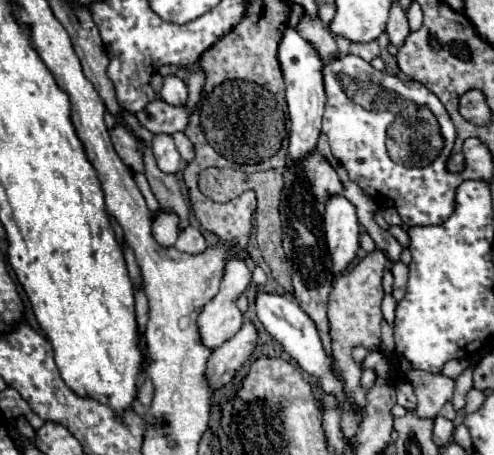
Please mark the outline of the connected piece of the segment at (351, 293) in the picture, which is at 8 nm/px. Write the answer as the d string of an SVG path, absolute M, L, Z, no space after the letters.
M374 250L366 258L362 258L350 272L342 274L330 292L330 302L328 302L328 320L330 320L330 336L332 336L332 358L336 364L336 370L342 374L346 388L354 394L356 404L362 410L362 417L366 417L365 390L360 386L360 376L362 370L356 366L352 358L352 348L354 346L364 346L366 350L378 350L380 348L380 324L382 324L382 272L386 266L388 258L384 252Z

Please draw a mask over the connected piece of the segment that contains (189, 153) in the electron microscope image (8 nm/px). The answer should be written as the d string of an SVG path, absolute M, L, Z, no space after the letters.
M176 132L172 138L174 138L174 142L176 142L176 148L178 148L180 156L182 156L186 162L190 162L190 160L196 156L190 138L188 138L184 132Z

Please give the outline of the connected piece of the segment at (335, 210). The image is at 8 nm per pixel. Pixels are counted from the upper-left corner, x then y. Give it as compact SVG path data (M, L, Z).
M336 194L328 200L324 214L324 230L328 250L334 262L332 272L338 274L356 258L356 250L360 248L360 224L356 218L356 208L342 194Z

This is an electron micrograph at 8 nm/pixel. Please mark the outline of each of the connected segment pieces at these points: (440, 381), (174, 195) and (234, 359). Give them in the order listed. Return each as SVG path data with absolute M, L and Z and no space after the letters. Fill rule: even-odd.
M406 358L398 360L398 370L408 382L414 386L414 394L418 398L416 412L420 418L436 418L440 408L452 400L454 380L444 374L424 374L424 370L412 370Z
M142 144L144 150L144 164L146 164L146 178L150 182L150 188L154 192L154 196L158 198L160 206L166 212L174 212L178 216L178 230L182 232L188 226L188 216L190 216L190 208L180 192L180 184L176 174L164 174L158 166L156 160L152 156L152 150Z
M244 322L244 326L220 348L216 348L208 360L206 376L208 386L214 392L218 392L222 386L226 386L234 374L242 368L242 364L252 356L258 342L258 332L252 322Z

